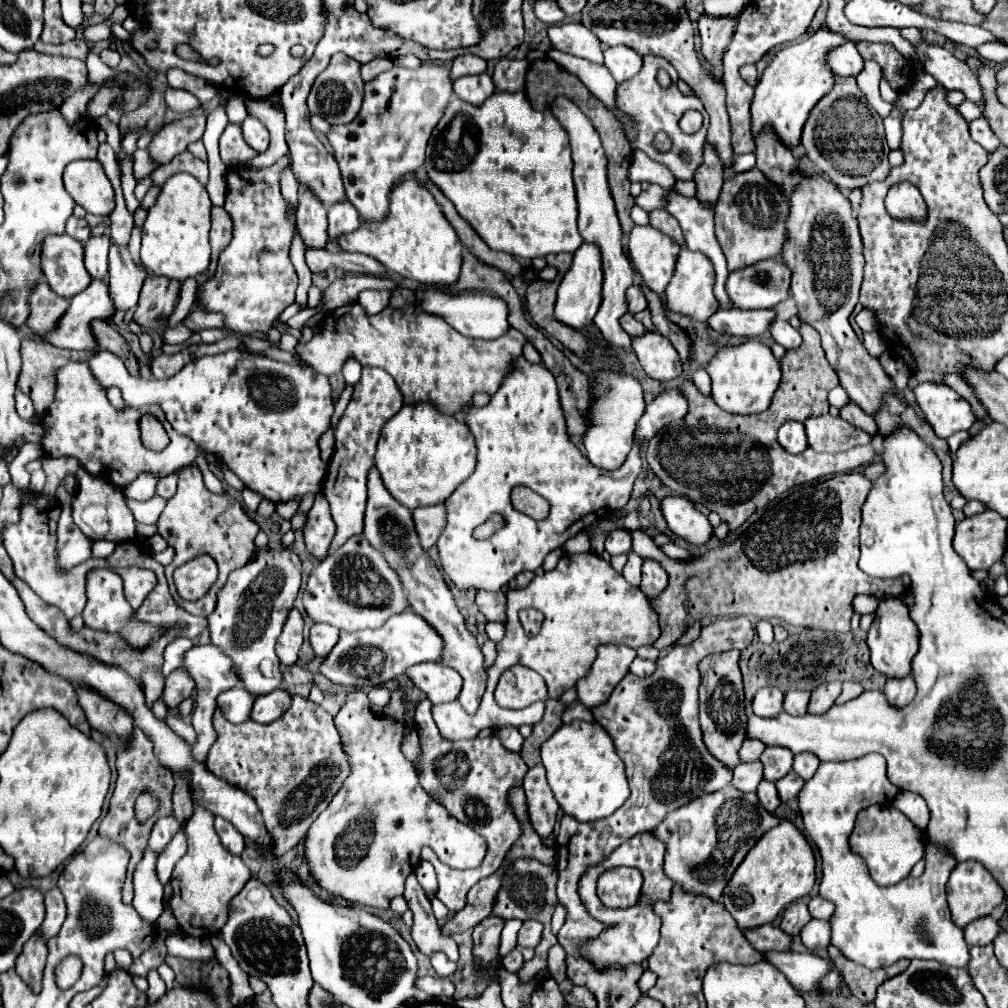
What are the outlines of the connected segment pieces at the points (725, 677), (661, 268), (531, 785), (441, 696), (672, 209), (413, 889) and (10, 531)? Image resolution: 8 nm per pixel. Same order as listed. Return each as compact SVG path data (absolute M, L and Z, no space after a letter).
M729 650L721 654L711 654L699 664L701 670L699 718L701 718L703 740L709 752L729 768L735 768L741 762L737 752L745 740L745 720L747 720L745 704L743 704L743 680L739 670L739 656L741 656L739 650Z
M649 224L635 226L625 242L625 248L629 250L629 256L645 284L653 292L663 294L675 272L675 262L681 246Z
M543 766L529 768L529 772L525 774L525 780L523 780L523 790L527 796L529 820L535 828L535 832L549 836L553 832L555 820L557 820L559 804L547 784Z
M421 662L407 670L409 680L425 692L431 704L443 704L457 700L461 692L461 676L447 666L437 662Z
M669 192L669 194L667 194L665 210L667 210L673 218L677 218L677 222L681 224L683 236L685 236L685 246L687 246L689 250L705 252L705 254L711 258L711 262L713 262L713 266L715 266L716 276L714 294L717 300L719 300L720 308L726 307L729 302L729 297L725 291L725 283L729 271L727 269L725 254L723 254L723 250L721 250L721 246L719 246L719 242L717 242L717 238L715 238L715 228L713 228L713 214L715 214L715 212L713 212L713 206L707 204L707 202L701 202L697 196L687 198L687 196L681 196L681 194L677 194L677 192Z
M411 874L405 880L403 898L407 900L409 910L413 912L411 938L417 944L417 948L425 956L431 956L433 952L441 950L441 952L447 954L449 960L457 962L459 960L458 945L453 938L441 934L440 927L433 914L431 901L425 896L425 890L417 882L415 874Z
M29 500L27 504L21 506L21 520L15 526L7 526L3 532L3 544L5 550L11 556L11 562L15 564L15 576L25 580L29 588L47 604L57 606L61 612L65 612L67 618L73 618L83 612L87 596L85 596L85 576L87 572L95 568L107 566L105 560L101 558L89 558L87 562L79 564L77 568L69 572L57 572L55 566L55 544L57 544L57 528L49 528L49 520L53 526L53 512L39 512L37 500Z

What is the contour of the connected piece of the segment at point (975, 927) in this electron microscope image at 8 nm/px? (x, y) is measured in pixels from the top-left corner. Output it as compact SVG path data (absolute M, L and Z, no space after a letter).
M983 916L965 926L965 942L969 946L987 946L999 934L999 924L991 916Z

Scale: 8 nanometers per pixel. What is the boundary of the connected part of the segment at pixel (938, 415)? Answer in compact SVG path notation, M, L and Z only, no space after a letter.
M923 382L913 392L919 408L939 438L949 438L953 432L969 430L977 420L971 404L949 386Z

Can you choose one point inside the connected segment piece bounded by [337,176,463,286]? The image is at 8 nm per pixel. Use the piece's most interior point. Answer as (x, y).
(415, 240)

